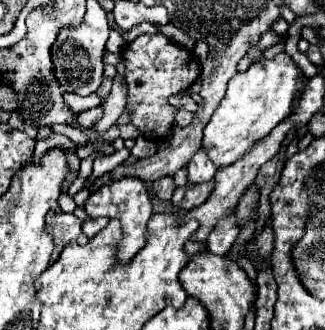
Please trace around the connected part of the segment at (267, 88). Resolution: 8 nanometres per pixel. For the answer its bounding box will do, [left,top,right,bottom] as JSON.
[202,52,300,168]

